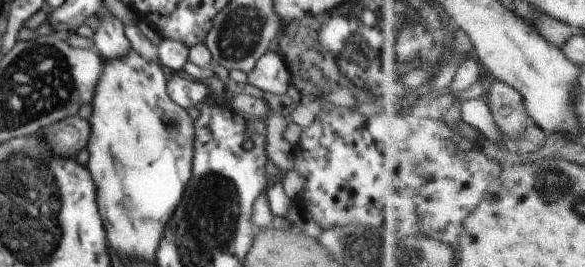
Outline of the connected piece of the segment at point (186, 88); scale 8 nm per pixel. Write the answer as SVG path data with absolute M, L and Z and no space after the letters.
M169 74L166 82L168 96L184 110L199 107L209 96L208 88L200 81Z

